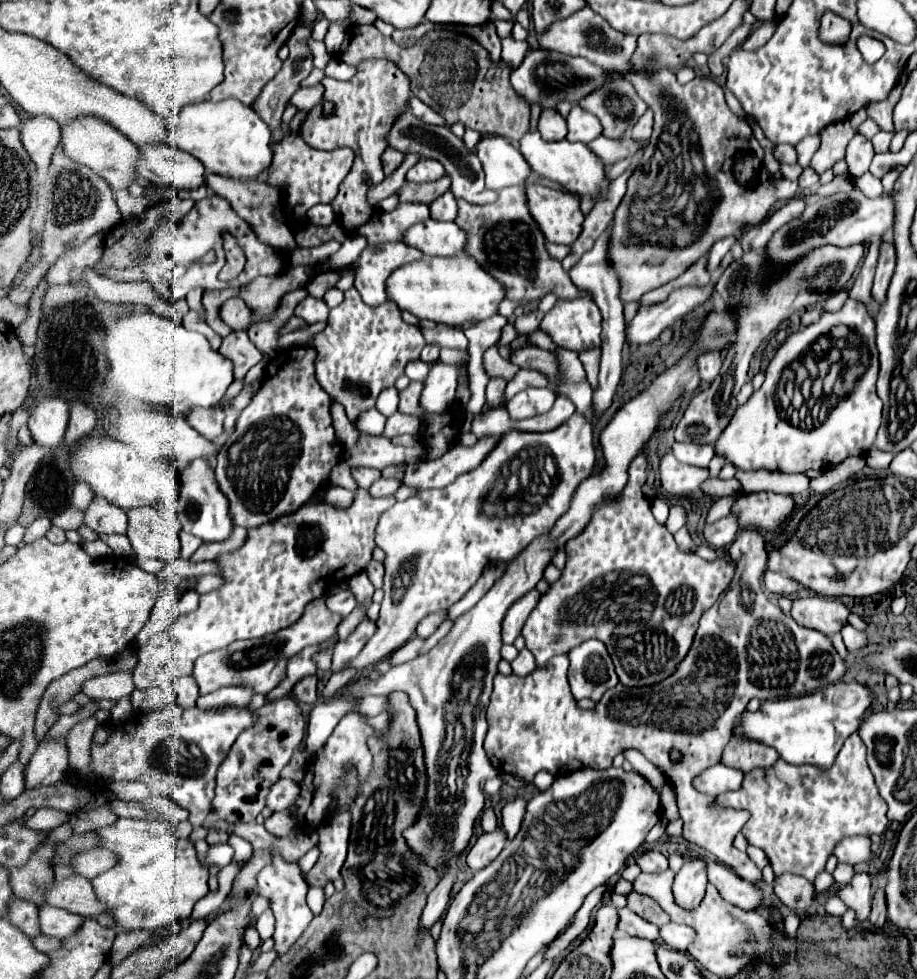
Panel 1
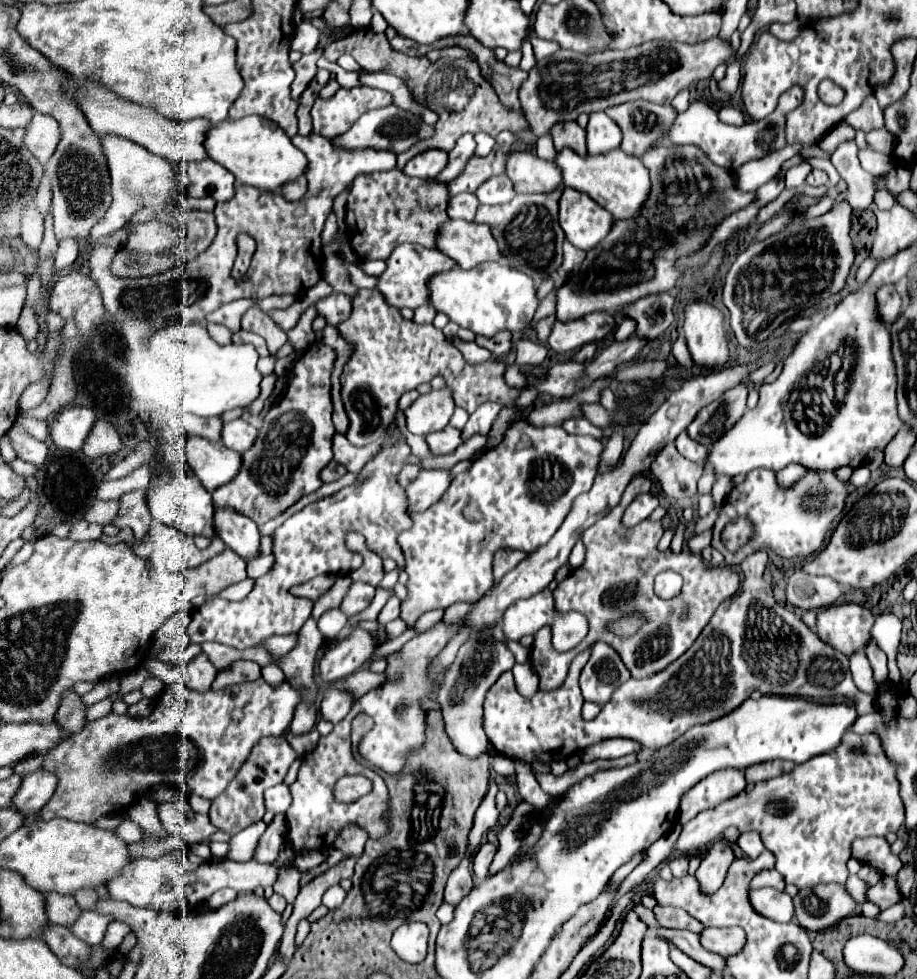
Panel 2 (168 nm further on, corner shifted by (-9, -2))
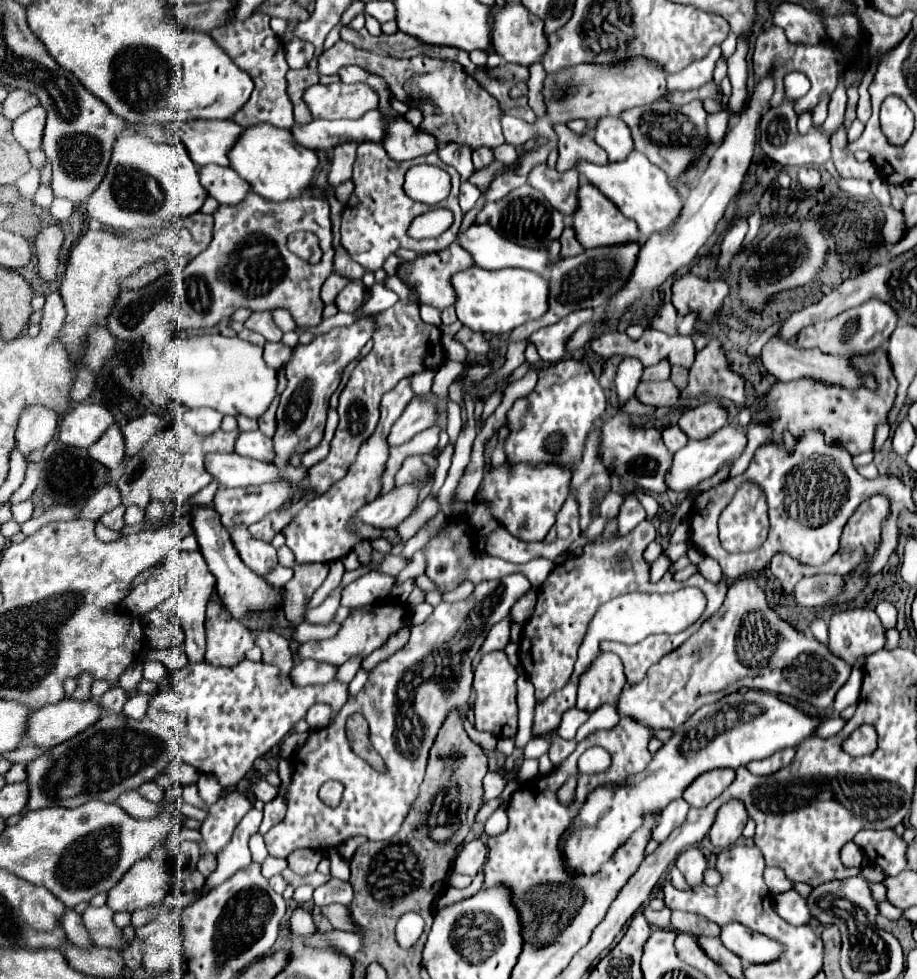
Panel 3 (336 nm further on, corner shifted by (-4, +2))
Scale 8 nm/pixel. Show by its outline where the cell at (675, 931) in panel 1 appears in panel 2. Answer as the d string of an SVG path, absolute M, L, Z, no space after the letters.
M705 928L699 932L701 946L709 952L729 956L741 950L745 944L745 932L741 928Z

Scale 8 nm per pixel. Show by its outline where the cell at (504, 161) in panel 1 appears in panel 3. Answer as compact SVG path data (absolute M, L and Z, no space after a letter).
M540 164L530 172L528 184L538 188L546 196L546 200L566 218L570 218L572 210L576 210L580 188L580 178L576 170L560 174L556 170L550 170L546 164Z

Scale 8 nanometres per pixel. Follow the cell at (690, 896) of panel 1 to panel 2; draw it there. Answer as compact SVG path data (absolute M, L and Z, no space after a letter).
M715 840L711 844L705 858L701 860L701 866L695 872L701 894L713 894L719 890L719 886L725 880L727 868L731 866L733 860L735 860L735 856L733 856L731 844L727 844L723 840Z

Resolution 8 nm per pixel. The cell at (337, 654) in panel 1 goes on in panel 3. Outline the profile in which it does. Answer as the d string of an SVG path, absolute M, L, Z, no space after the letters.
M302 660L300 664L294 664L290 678L296 682L296 686L308 686L308 684L326 684L332 682L336 674L336 668L326 662L316 660Z

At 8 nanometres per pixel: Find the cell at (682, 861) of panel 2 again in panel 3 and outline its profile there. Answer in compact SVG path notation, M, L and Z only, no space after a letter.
M692 846L688 850L684 850L678 860L676 860L676 868L684 874L686 882L690 886L696 886L696 884L702 884L704 882L704 872L708 868L708 860L706 856L700 852L700 848Z

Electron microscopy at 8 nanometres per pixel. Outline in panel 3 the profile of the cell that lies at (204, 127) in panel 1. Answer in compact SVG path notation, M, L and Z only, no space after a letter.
M258 124L244 130L230 152L230 164L246 182L252 184L256 194L270 202L284 202L304 196L314 186L320 160L316 152L300 146L288 130Z

